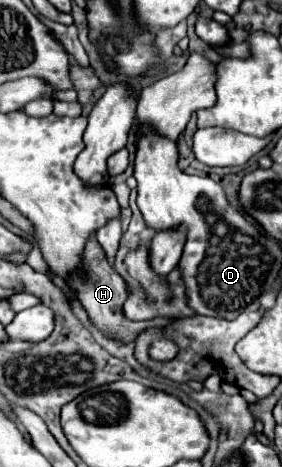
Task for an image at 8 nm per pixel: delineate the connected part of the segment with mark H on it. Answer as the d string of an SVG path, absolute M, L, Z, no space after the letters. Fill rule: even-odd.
M94 238L86 244L86 250L84 250L84 264L86 264L86 270L88 270L88 280L86 280L84 284L74 282L74 288L78 290L78 300L80 300L80 304L84 306L84 310L88 312L90 322L92 322L100 332L106 332L108 338L114 338L118 344L128 344L128 342L132 342L132 340L138 336L138 332L142 332L146 328L154 326L166 326L172 322L173 318L168 317L156 317L152 320L133 322L124 316L122 306L124 306L124 302L126 302L126 298L128 298L126 288L124 288L124 280L110 268L102 246L100 246Z

